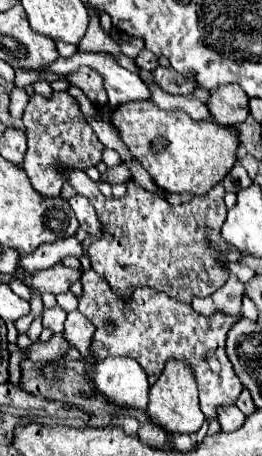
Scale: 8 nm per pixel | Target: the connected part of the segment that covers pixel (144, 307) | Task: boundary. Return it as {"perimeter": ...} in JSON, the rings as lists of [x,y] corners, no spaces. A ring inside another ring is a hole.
{"perimeter":[[[85,270],[81,276],[83,294],[79,298],[79,312],[97,328],[91,340],[91,356],[99,362],[109,356],[129,356],[141,364],[141,368],[149,376],[161,376],[167,360],[181,360],[189,364],[195,374],[195,382],[199,386],[201,410],[207,420],[217,420],[217,410],[227,404],[235,404],[243,382],[233,372],[231,362],[225,354],[225,336],[229,328],[237,322],[233,316],[199,316],[189,304],[179,304],[155,290],[151,296],[133,296],[131,302],[121,304],[117,296],[111,292],[107,282],[99,278],[93,270]],[[113,320],[115,330],[107,332],[105,322]]]}

